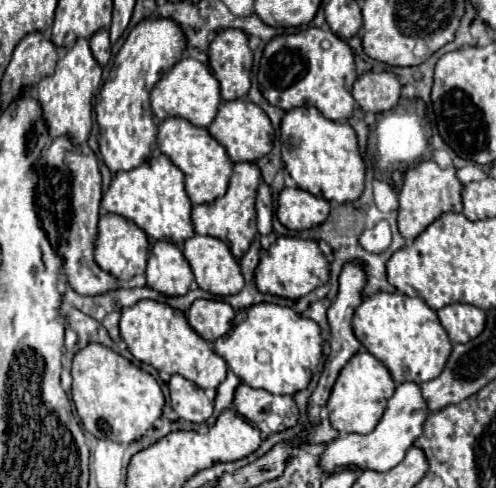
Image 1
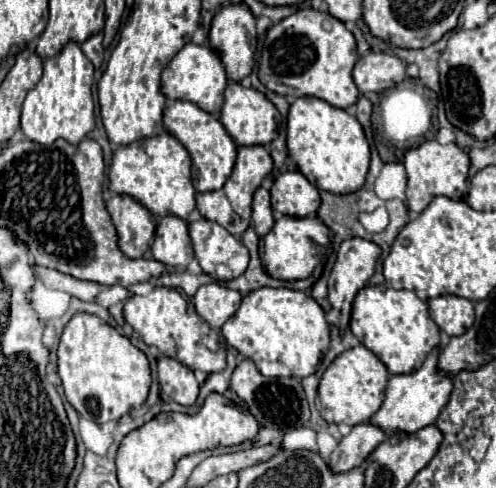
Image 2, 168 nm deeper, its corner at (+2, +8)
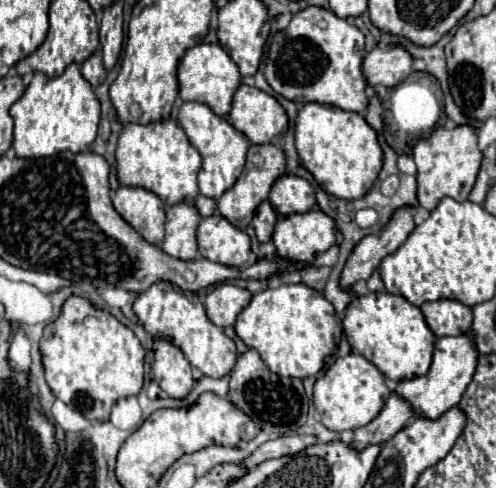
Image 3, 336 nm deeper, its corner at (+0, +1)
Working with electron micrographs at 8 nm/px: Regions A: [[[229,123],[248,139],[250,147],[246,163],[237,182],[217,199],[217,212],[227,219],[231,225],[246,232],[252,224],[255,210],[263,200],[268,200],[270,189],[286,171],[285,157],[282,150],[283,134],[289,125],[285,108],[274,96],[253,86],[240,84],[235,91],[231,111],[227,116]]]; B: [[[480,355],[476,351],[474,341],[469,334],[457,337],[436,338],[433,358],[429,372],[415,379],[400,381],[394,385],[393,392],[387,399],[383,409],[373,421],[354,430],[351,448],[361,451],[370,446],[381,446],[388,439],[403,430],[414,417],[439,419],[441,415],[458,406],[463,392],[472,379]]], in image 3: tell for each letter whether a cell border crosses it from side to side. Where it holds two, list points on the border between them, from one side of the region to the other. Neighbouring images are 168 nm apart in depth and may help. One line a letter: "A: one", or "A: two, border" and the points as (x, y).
A: two, border (250, 145), (268, 143), (281, 145)
B: two, border (393, 392), (410, 407), (411, 412), (415, 416)

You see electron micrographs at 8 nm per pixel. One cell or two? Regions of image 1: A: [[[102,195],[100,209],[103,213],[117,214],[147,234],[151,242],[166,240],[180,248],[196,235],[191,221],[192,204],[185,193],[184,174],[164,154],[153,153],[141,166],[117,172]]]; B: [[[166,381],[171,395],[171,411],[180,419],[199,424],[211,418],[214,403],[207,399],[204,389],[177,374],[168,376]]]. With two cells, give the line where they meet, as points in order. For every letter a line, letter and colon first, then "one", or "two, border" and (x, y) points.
A: one
B: one

